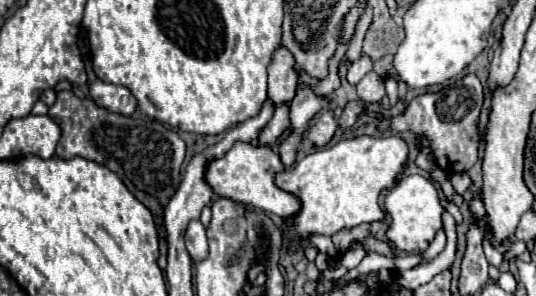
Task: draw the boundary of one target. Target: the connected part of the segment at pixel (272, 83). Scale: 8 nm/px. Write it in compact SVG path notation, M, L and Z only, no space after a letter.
M282 44L274 50L270 66L268 66L268 96L274 100L274 104L290 102L296 94L296 60L288 48Z

